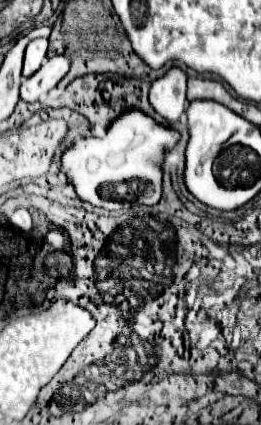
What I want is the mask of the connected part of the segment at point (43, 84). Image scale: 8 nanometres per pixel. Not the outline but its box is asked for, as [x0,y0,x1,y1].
[19,57,69,103]

